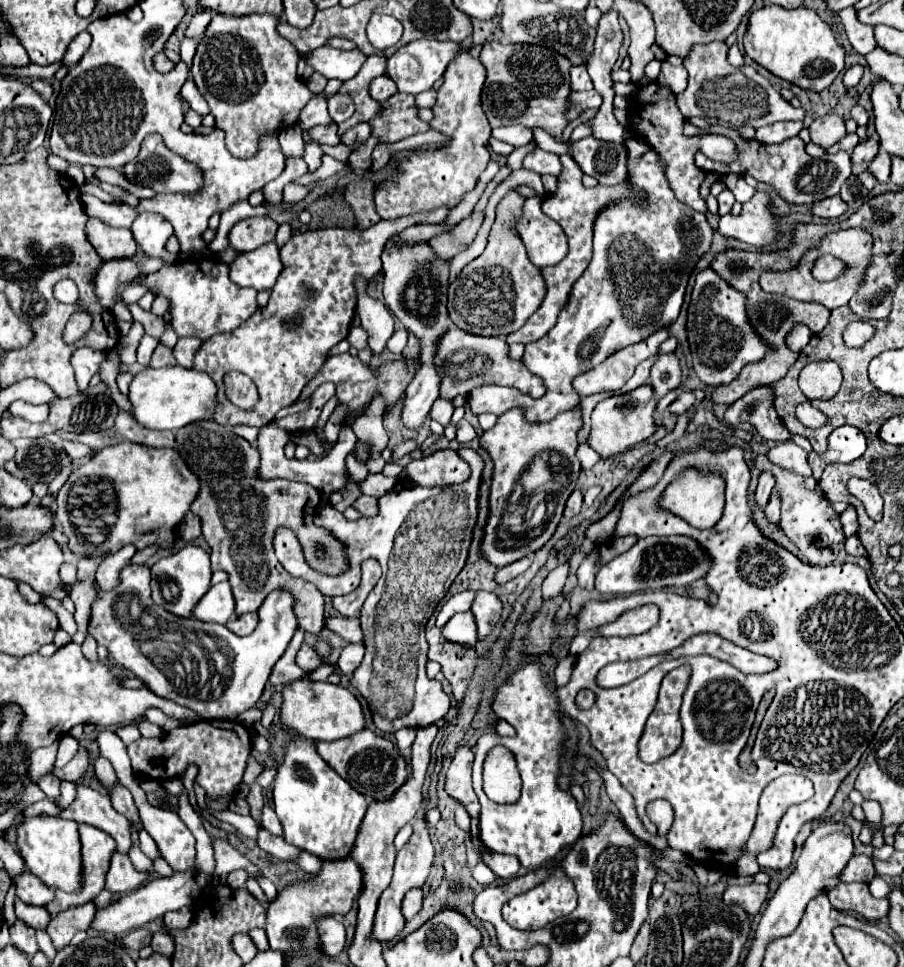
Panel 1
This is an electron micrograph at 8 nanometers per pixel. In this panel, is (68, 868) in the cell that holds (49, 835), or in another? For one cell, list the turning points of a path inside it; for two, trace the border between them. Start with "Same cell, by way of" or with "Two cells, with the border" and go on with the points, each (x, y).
Same cell, by way of (56, 854)

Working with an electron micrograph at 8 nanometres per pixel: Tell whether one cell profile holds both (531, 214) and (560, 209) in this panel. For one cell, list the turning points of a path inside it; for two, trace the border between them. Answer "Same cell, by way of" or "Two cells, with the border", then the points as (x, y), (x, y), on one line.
Two cells, with the border (539, 268), (560, 263), (568, 252), (567, 237), (562, 226), (558, 225), (553, 219), (550, 219), (542, 211), (541, 204), (543, 198)

